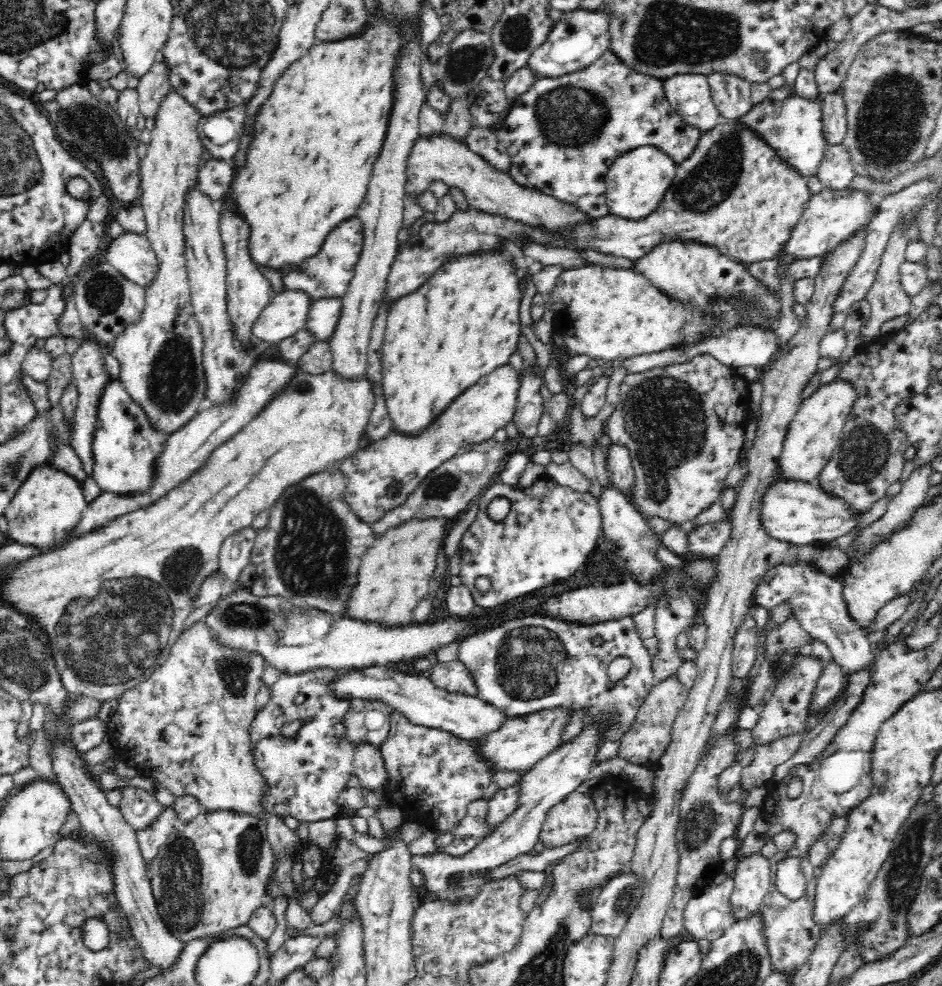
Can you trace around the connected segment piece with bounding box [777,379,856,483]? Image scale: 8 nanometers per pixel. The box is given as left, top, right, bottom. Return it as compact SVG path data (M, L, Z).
M832 380L802 400L793 419L788 423L780 456L777 458L777 478L789 482L816 482L832 458L841 440L845 416L855 401L855 392L849 382Z

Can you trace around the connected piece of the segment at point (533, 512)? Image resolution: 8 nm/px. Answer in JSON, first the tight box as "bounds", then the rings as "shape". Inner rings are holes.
{"bounds":[460,477,601,608],"shape":[[[548,477],[536,479],[525,490],[493,482],[478,497],[479,510],[473,523],[460,540],[463,548],[460,556],[461,584],[467,586],[480,608],[494,608],[508,600],[526,597],[526,592],[545,590],[546,586],[564,580],[574,574],[588,560],[588,554],[601,546],[601,510],[599,501],[590,493],[578,493],[568,486],[558,485]],[[496,497],[506,497],[511,504],[510,512],[501,521],[492,520],[486,513],[488,504]],[[478,578],[488,578],[490,588],[480,592],[476,588]]]}

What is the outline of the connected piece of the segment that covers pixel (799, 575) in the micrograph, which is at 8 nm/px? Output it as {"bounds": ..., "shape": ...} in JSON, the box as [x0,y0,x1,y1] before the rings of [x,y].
{"bounds":[753,562,875,674],"shape":[[[794,562],[790,566],[770,568],[758,584],[753,602],[770,610],[788,602],[792,613],[798,617],[800,626],[804,627],[813,640],[824,642],[832,653],[832,661],[839,664],[847,674],[870,670],[875,662],[874,646],[864,636],[860,621],[850,615],[848,603],[844,599],[843,586],[838,576],[820,572],[809,564]]]}

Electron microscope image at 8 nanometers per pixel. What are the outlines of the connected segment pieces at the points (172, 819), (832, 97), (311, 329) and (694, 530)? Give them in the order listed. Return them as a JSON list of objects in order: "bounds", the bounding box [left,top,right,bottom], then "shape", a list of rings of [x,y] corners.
[{"bounds":[137,808,177,876],"shape":[[[164,808],[162,814],[150,828],[141,829],[137,832],[137,841],[148,876],[150,875],[152,860],[158,856],[160,847],[166,842],[168,835],[174,833],[177,822],[175,810],[173,808]]]},{"bounds":[820,90,847,146],"shape":[[[838,90],[836,94],[823,95],[823,99],[820,101],[822,109],[821,133],[826,146],[843,144],[847,133],[847,114],[841,96],[842,92]]]},{"bounds":[305,297,340,341],"shape":[[[340,297],[314,300],[307,310],[305,329],[317,341],[328,341],[340,318],[340,309]]]},{"bounds":[687,519,730,558],"shape":[[[728,519],[687,527],[687,549],[696,557],[714,558],[724,548],[730,531]]]}]

